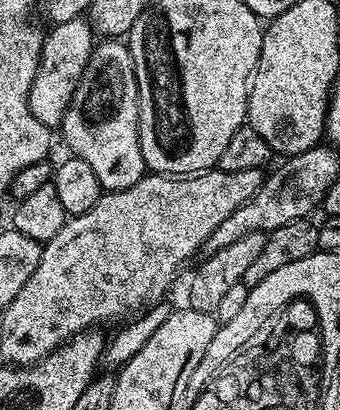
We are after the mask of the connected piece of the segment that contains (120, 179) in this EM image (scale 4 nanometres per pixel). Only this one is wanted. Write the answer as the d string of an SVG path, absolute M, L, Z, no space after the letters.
M106 38L95 43L88 66L62 119L60 135L66 139L73 155L92 166L106 192L122 192L147 175L138 141L136 70L129 47L121 39Z

